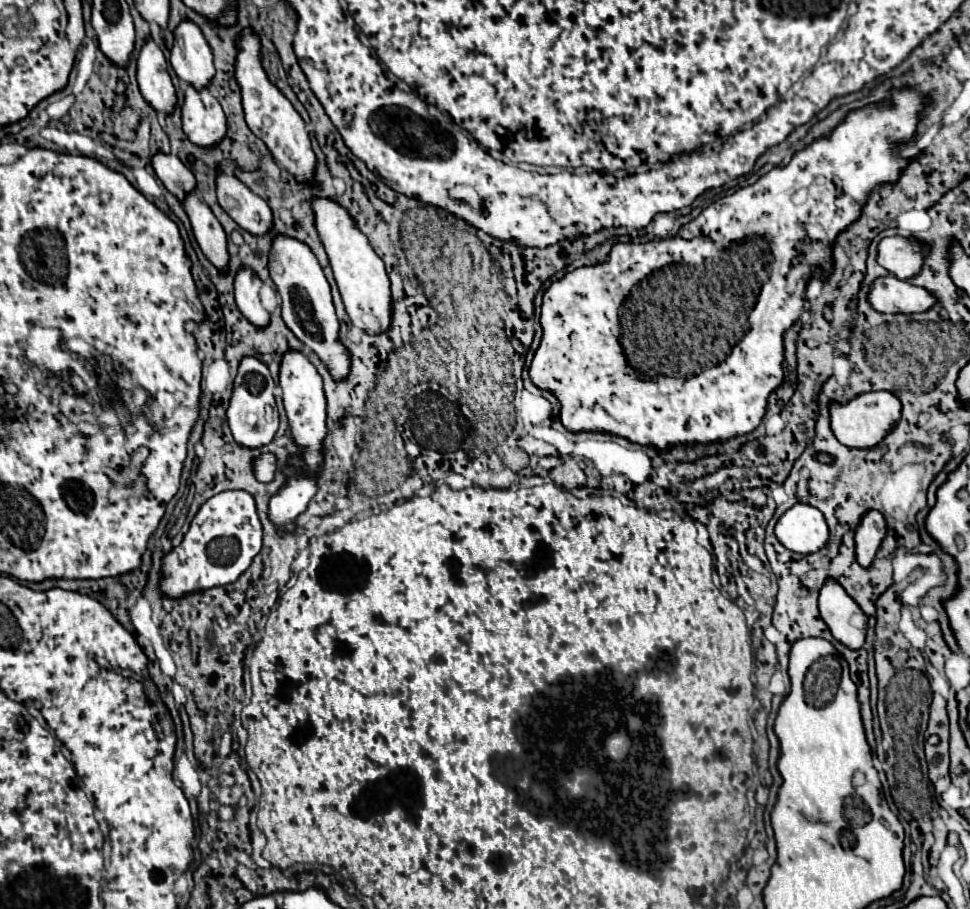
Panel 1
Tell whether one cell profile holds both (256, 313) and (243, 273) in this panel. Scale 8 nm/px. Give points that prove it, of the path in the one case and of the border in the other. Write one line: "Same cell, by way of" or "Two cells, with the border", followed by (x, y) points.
Same cell, by way of (250, 293)

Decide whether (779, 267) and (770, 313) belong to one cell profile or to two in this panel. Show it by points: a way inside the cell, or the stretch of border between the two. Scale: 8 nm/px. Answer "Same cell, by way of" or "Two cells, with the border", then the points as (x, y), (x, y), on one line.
Same cell, by way of (776, 295), (773, 298)

